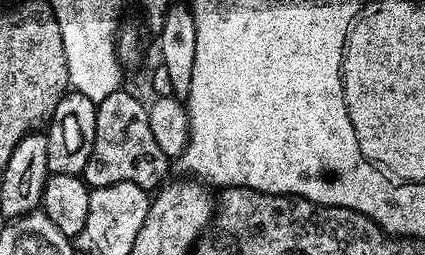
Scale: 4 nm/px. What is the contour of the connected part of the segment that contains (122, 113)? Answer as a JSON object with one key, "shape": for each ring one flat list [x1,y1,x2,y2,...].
{"shape":[[120,88,97,103,97,136,93,136,93,152,89,152,89,164,81,175,87,185,94,188,128,182,151,192,164,185,167,166,169,160,149,129,145,102,127,88]]}

